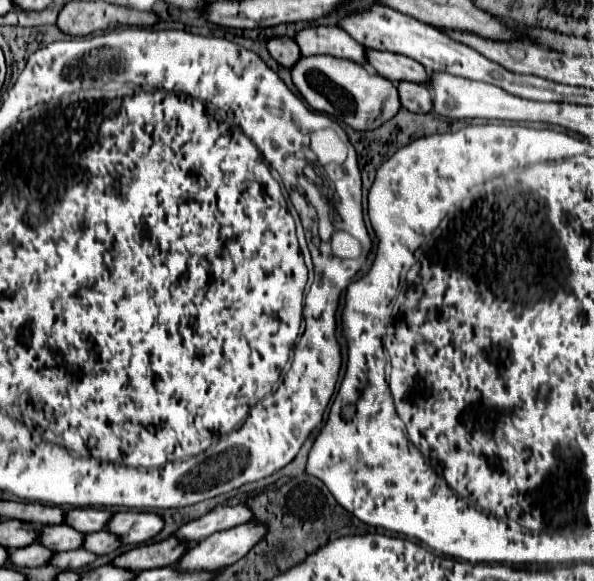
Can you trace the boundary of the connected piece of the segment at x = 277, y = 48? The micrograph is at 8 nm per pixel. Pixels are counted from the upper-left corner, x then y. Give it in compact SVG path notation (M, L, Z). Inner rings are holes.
M283 36L283 38L271 38L267 42L267 50L285 68L293 68L297 64L297 60L301 58L299 44L293 38L287 38L287 36Z

